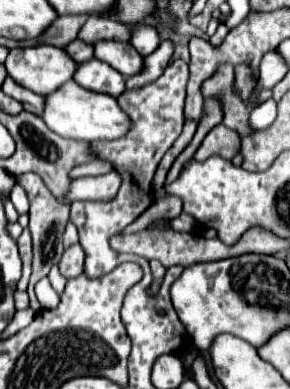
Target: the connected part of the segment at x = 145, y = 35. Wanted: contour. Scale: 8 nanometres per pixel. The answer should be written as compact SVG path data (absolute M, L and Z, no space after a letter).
M134 23L132 25L132 35L130 35L130 43L138 49L138 53L142 53L142 57L150 55L158 43L160 43L160 35L158 29L146 23Z

